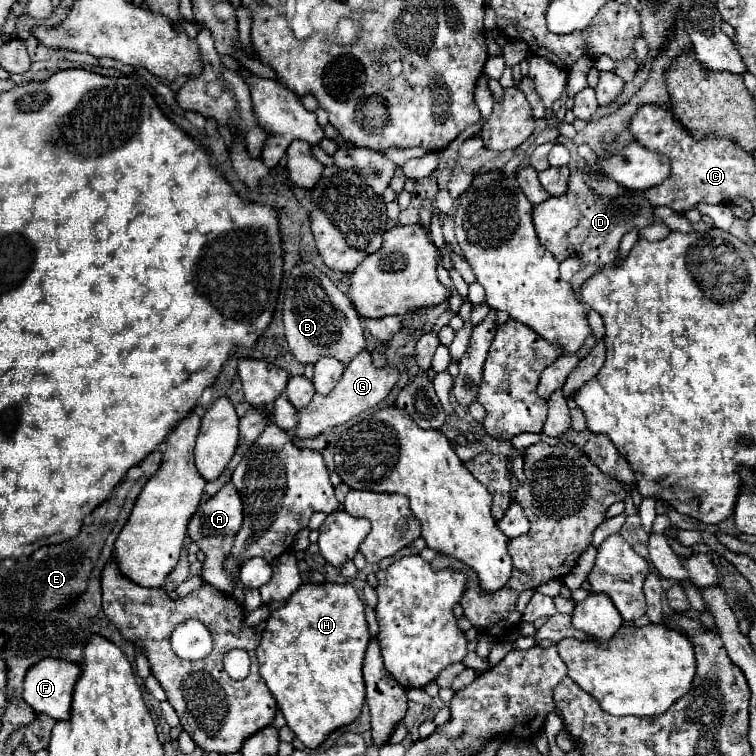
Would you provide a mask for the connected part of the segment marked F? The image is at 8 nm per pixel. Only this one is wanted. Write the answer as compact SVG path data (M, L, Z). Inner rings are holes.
M45 658L39 664L35 664L33 668L29 668L29 672L25 676L25 684L23 684L23 698L37 714L45 714L53 720L69 720L73 690L75 690L79 676L81 676L79 664Z

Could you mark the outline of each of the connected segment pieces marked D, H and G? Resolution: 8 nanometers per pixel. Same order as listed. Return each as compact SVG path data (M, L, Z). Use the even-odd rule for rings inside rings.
M573 170L569 178L569 192L563 198L549 198L545 204L535 206L533 224L541 244L563 262L569 256L579 256L587 264L609 266L617 258L621 238L633 228L641 230L655 222L653 216L655 206L649 204L643 190L623 190L619 198L607 198L595 194L585 184L585 174L581 170Z
M303 584L285 602L285 606L269 616L261 642L255 650L259 658L259 672L275 696L287 726L307 748L319 748L333 730L359 718L365 704L365 682L361 668L369 640L365 606L351 584Z
M363 350L345 368L339 384L335 386L335 390L331 394L327 394L327 396L315 394L313 400L309 402L309 406L299 410L299 424L295 428L297 436L299 438L315 438L315 436L319 436L323 432L333 430L335 426L345 424L347 420L351 420L353 416L361 414L363 410L375 408L377 404L381 404L387 398L387 394L397 384L397 380L399 380L399 370L395 366L375 368L373 362L371 362L371 354L367 350Z

